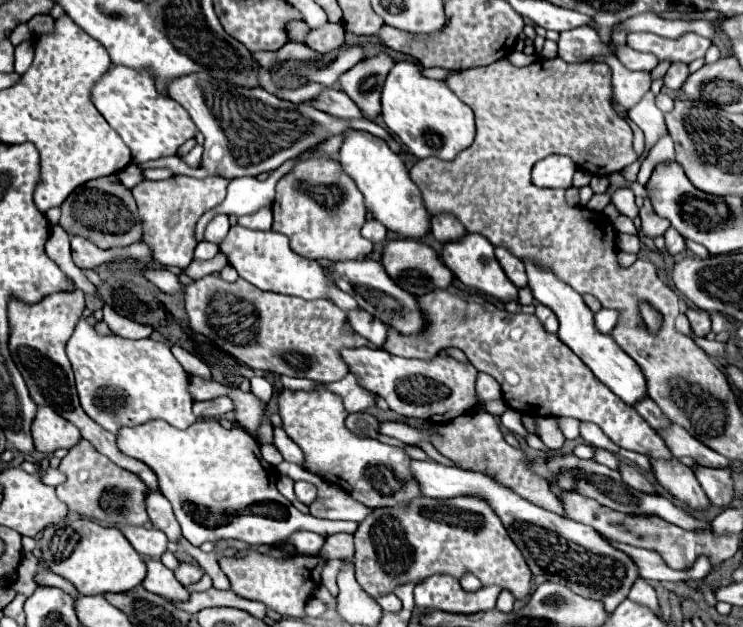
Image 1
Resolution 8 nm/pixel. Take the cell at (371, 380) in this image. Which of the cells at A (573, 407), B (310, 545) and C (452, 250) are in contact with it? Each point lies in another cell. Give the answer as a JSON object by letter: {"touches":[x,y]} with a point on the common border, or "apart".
{"A":{"touches":[408,357]},"B":"apart","C":"apart"}

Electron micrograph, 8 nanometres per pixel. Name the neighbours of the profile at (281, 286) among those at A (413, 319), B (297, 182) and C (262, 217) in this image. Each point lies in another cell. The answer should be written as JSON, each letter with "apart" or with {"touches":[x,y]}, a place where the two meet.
{"A":{"touches":[348,293]},"B":{"touches":[291,247]},"C":{"touches":[251,228]}}

